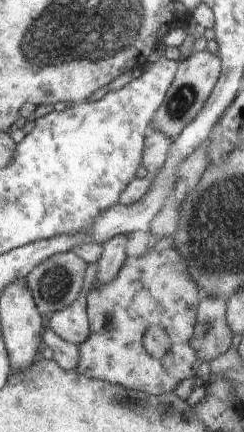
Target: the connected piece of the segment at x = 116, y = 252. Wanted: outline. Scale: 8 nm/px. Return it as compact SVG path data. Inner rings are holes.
M119 234L103 243L102 254L96 260L99 266L96 273L95 286L109 281L120 272L122 265L126 261L126 241L128 237L125 234Z

